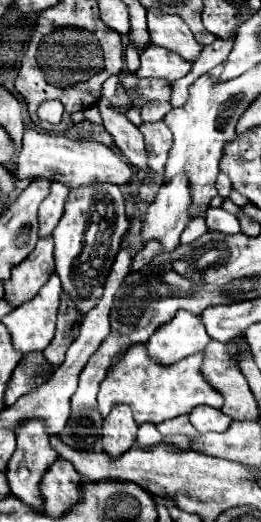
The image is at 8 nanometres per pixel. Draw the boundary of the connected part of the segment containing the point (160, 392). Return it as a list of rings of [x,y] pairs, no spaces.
[[[142,344],[130,348],[124,354],[124,358],[110,368],[106,380],[100,384],[98,410],[102,418],[106,418],[112,406],[116,404],[130,406],[138,426],[144,422],[160,424],[180,414],[190,414],[200,404],[222,408],[222,396],[218,396],[218,392],[214,392],[214,388],[210,388],[206,380],[202,380],[200,362],[202,362],[202,354],[194,354],[194,356],[188,356],[186,360],[180,360],[178,364],[162,368],[146,356],[146,348]]]

